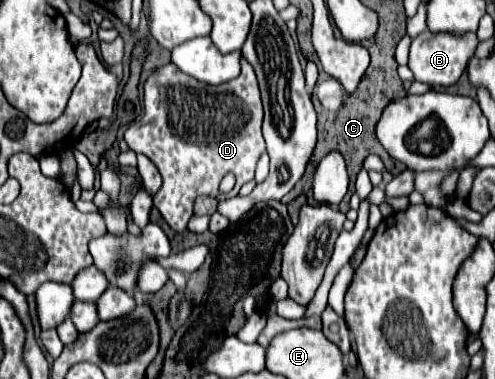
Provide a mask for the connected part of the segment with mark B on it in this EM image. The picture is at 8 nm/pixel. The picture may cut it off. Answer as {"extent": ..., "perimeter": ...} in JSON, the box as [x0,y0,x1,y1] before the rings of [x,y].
{"extent":[409,31,479,87],"perimeter":[[[423,31],[411,43],[409,69],[413,71],[415,81],[429,83],[429,85],[449,87],[449,85],[453,85],[453,83],[459,81],[459,77],[465,71],[469,59],[473,57],[477,45],[479,45],[479,39],[477,39],[475,33],[455,35],[455,33],[431,33],[431,31]]]}

